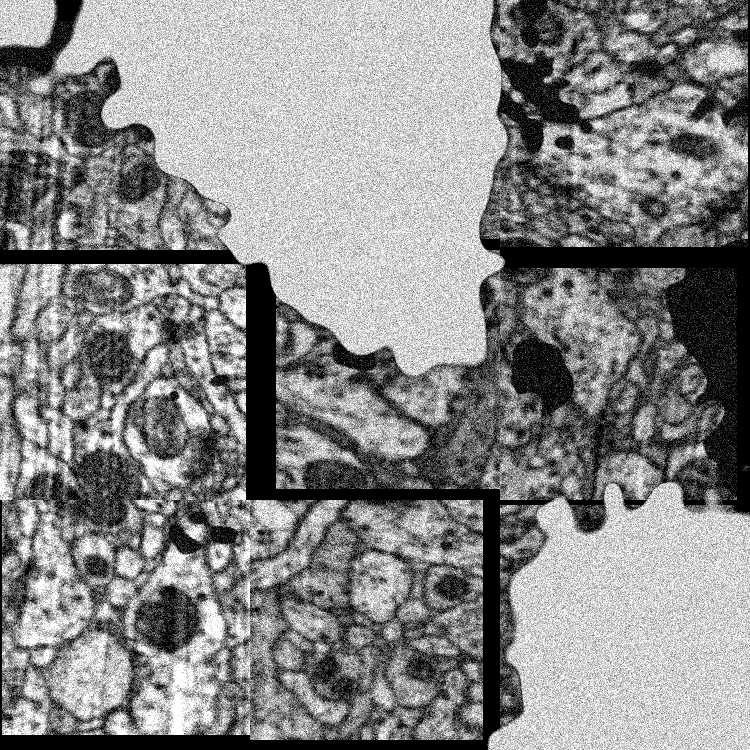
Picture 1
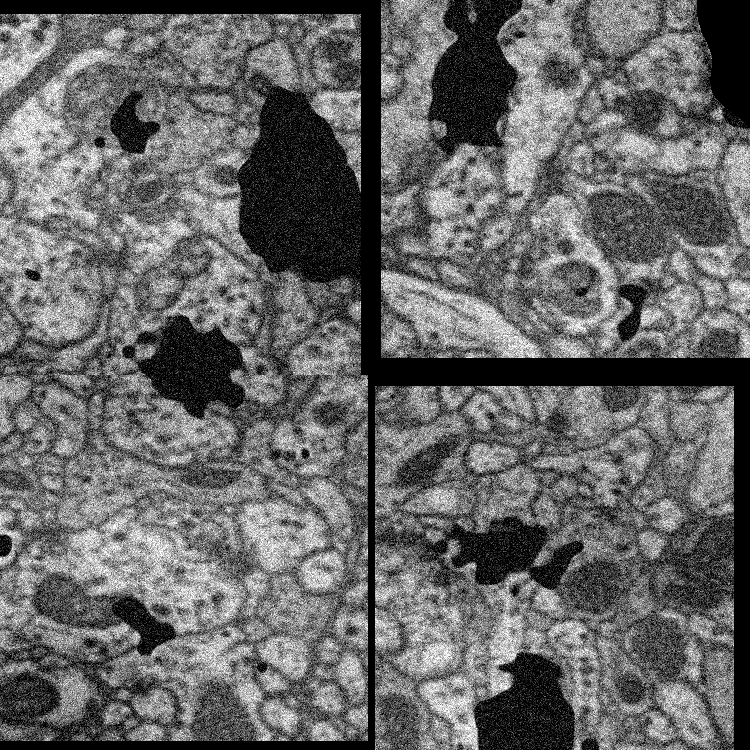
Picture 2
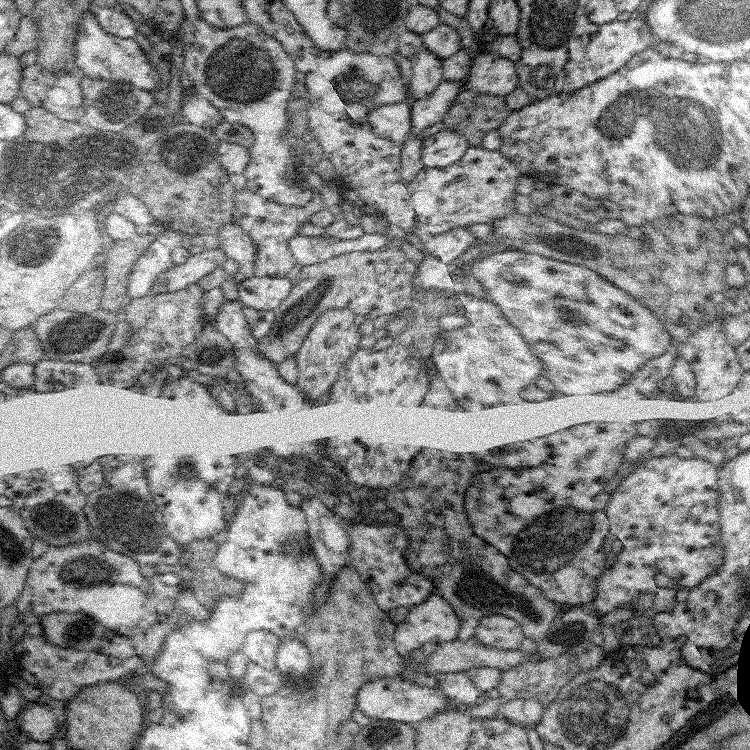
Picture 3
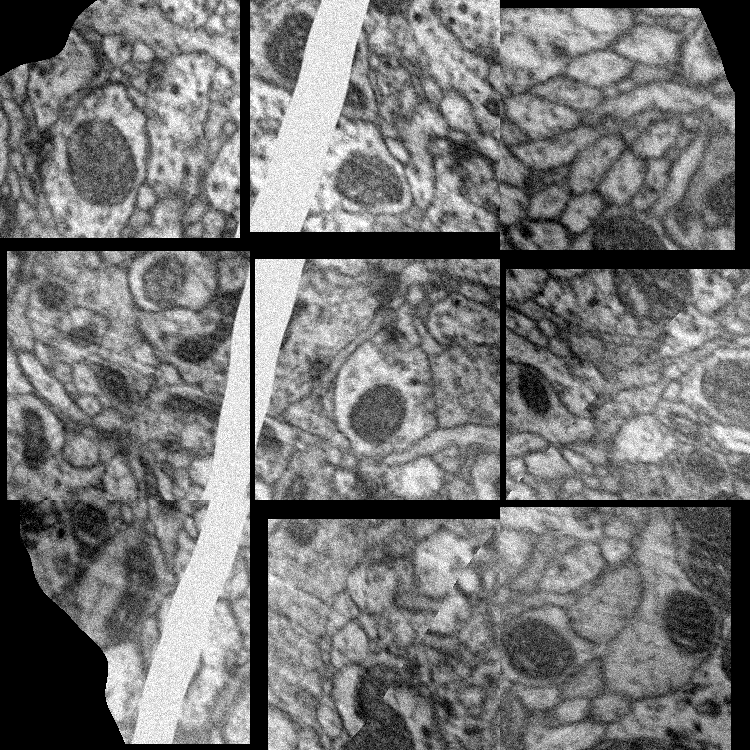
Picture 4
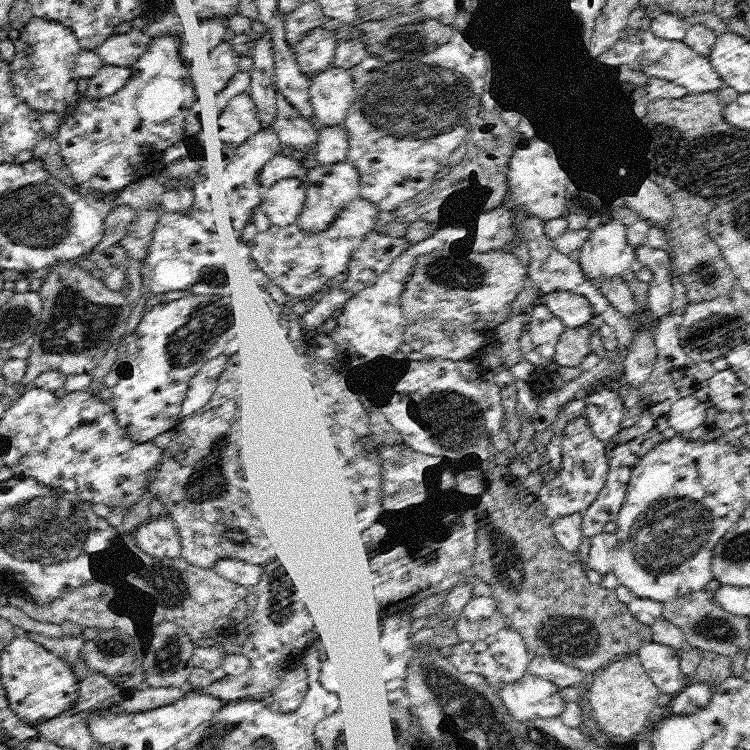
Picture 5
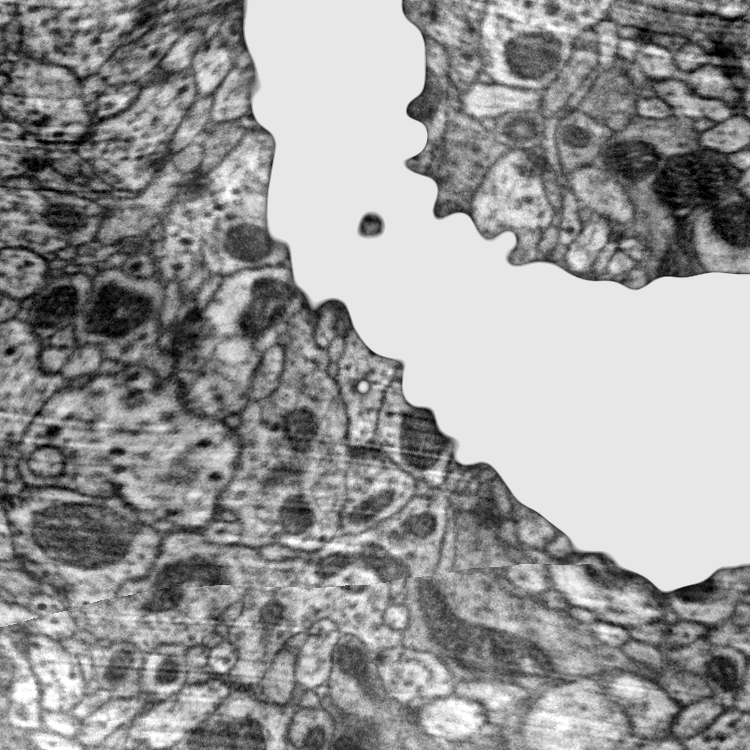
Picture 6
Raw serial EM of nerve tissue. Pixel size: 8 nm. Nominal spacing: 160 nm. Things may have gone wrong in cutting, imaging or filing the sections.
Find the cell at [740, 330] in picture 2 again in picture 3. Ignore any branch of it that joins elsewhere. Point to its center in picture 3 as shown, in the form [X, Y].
[79, 338]

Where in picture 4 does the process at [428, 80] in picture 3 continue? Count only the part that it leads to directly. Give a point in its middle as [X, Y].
[581, 212]

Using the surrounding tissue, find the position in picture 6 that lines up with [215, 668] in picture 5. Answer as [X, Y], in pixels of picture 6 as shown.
[215, 659]

